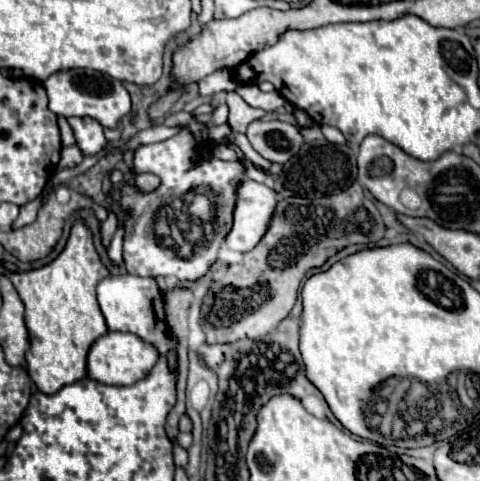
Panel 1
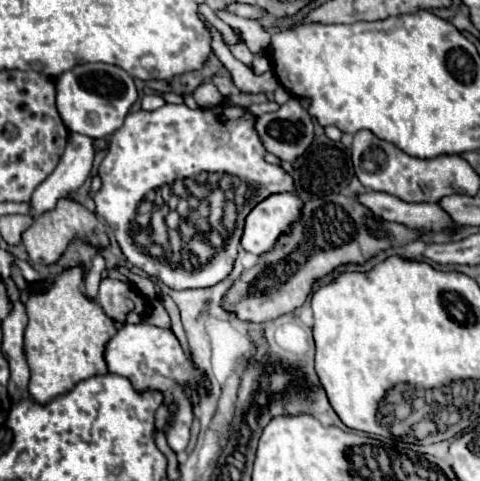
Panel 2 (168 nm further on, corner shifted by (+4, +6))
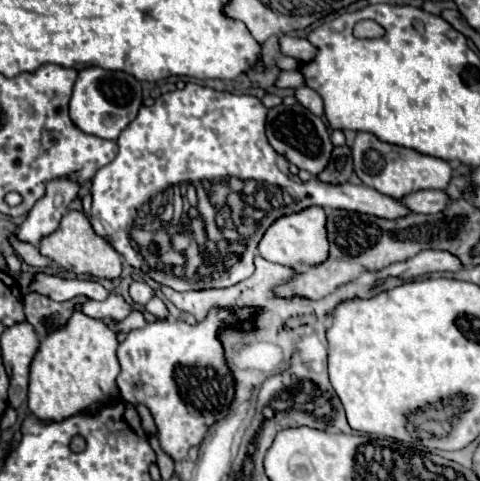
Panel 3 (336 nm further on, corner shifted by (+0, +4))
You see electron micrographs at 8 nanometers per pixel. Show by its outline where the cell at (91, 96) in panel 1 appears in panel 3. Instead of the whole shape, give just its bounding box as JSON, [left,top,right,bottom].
[70,67,142,139]

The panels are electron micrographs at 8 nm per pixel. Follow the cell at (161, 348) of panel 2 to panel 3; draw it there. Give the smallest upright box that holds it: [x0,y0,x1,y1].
[118,309,256,463]

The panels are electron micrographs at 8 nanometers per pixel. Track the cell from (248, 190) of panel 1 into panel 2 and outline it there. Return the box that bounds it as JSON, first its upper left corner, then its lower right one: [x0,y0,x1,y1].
[242,193,302,255]

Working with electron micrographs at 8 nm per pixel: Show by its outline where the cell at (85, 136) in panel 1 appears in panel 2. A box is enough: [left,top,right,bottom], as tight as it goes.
[30,133,94,217]

